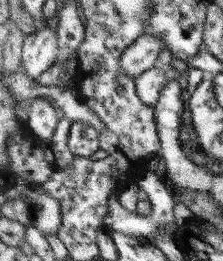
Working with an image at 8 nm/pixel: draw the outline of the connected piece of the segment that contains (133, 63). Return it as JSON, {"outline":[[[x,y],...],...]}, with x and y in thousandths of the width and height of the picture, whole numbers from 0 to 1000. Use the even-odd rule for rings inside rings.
{"outline":[[[641,126],[610,157],[570,180],[543,211],[534,253],[547,280],[619,295],[650,272],[709,249],[709,211],[744,192],[740,165],[722,142]]]}

